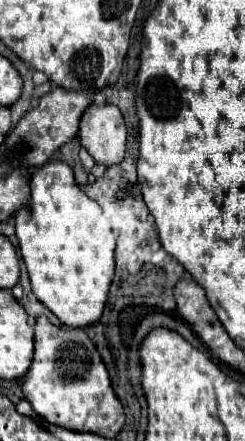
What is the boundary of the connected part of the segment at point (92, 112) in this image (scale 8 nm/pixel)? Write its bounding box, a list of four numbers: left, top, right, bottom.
[80,105,126,165]

